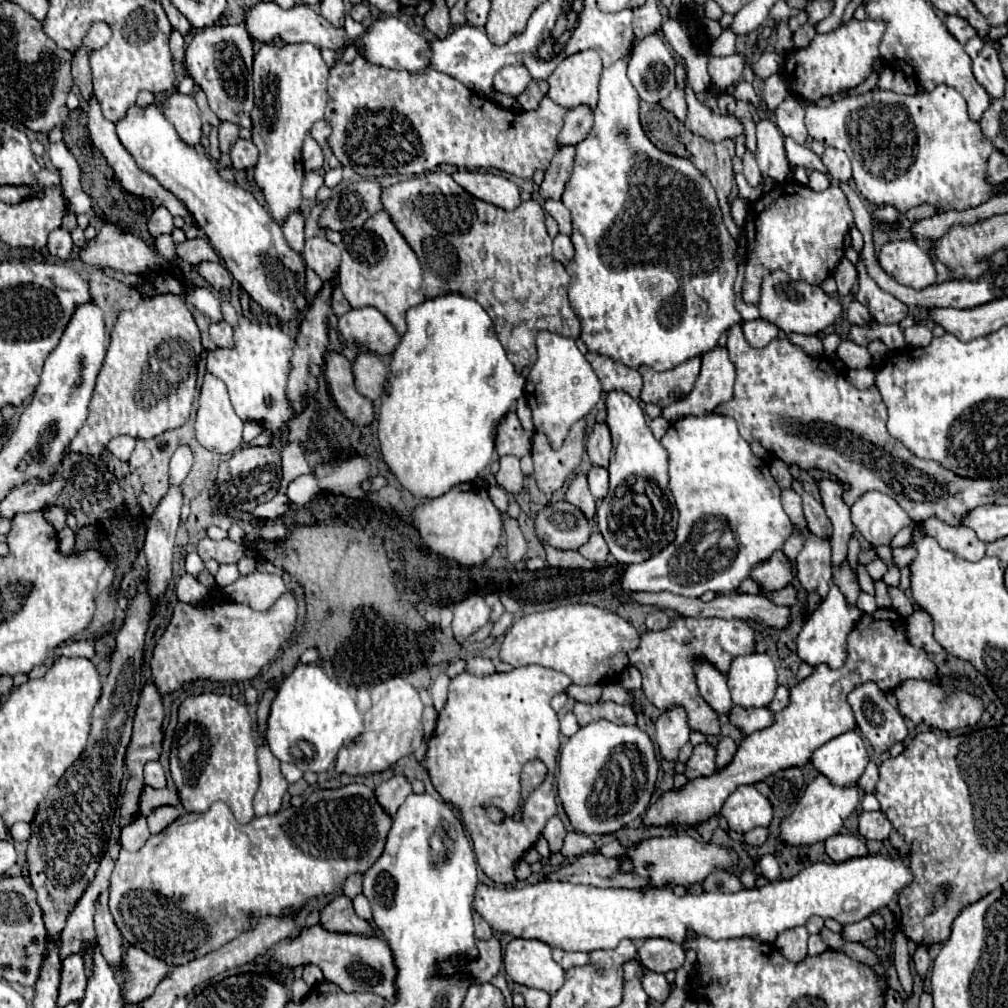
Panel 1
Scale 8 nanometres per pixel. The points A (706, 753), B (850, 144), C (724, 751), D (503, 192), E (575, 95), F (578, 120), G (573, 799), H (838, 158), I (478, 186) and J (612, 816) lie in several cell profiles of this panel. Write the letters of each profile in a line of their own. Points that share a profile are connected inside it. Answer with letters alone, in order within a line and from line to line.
A
B
C
D I
E
F
G J
H

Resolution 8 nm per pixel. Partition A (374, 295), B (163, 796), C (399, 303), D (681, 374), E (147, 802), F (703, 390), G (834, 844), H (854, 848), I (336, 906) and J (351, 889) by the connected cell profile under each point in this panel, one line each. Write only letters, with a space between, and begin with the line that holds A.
A C
B E
D
F
G H
I
J

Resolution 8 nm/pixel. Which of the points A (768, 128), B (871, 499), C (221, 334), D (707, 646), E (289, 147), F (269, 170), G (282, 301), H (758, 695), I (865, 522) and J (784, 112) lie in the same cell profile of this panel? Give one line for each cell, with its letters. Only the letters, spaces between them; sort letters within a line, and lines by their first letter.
A
B I
C
D
E F
G
H
J

